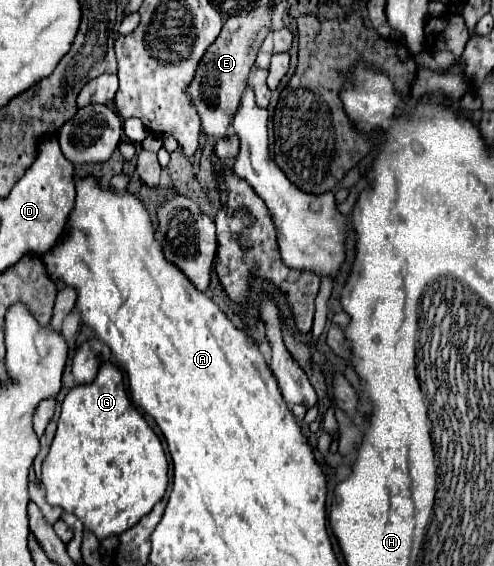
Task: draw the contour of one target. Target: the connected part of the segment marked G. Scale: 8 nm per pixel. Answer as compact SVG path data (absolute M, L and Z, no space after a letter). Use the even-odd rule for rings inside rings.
M87 340L75 350L71 372L75 382L83 386L71 388L63 400L55 438L47 458L43 460L43 478L41 478L47 502L59 504L65 512L75 514L83 522L85 530L95 534L99 540L123 534L141 516L151 512L151 508L163 498L169 482L169 476L167 476L169 462L165 458L163 444L155 434L155 430L145 422L145 418L131 404L123 384L123 374L109 360L111 360L111 352L99 340Z

